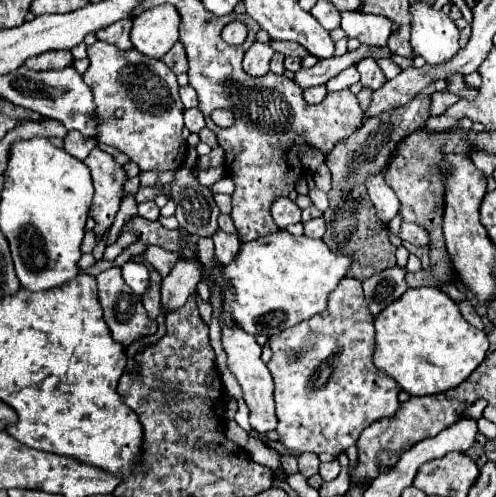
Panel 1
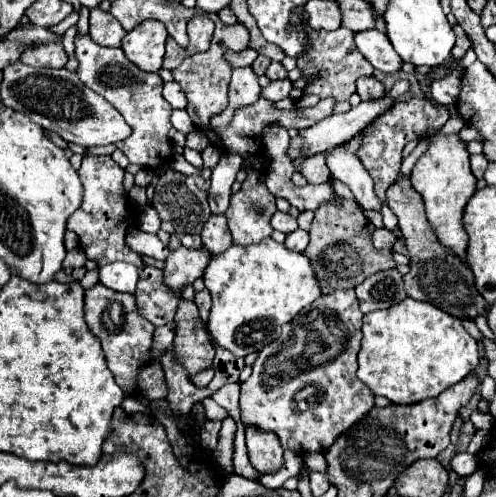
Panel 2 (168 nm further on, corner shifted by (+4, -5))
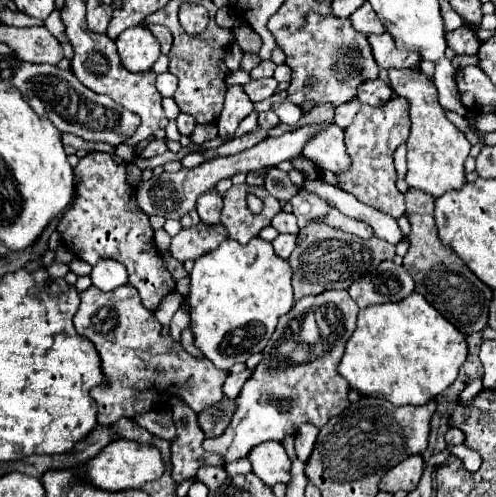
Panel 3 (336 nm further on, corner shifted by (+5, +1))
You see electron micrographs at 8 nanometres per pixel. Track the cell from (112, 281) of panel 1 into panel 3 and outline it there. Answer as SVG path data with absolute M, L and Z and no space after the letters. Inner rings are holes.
M131 285L117 287L109 293L89 287L81 293L81 305L73 323L77 333L89 339L101 357L101 373L107 389L95 387L91 391L99 409L99 425L113 425L117 419L131 419L139 413L159 409L161 401L167 397L181 399L197 413L223 397L221 385L229 371L215 369L205 357L193 357L187 351L175 353L179 345L169 335L161 333L161 323L155 319L153 311L143 309L139 293Z

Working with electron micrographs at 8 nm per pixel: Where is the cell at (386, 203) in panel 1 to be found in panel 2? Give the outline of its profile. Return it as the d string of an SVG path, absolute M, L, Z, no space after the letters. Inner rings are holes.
M336 147L328 153L326 163L328 163L332 177L346 183L352 189L358 205L362 205L366 211L380 211L382 209L382 201L374 191L372 177L368 175L368 171L364 169L364 165L360 163L360 159L356 155Z

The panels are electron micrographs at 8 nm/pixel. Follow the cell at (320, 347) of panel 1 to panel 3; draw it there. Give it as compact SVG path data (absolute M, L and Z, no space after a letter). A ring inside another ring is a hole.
M327 291L299 299L293 309L279 319L273 337L263 349L261 363L235 399L235 419L231 419L223 435L205 439L203 449L221 455L227 465L245 459L253 447L265 441L281 441L285 435L297 433L303 423L323 427L335 413L347 409L349 385L339 377L337 365L347 339L355 331L357 313L359 307L347 291Z

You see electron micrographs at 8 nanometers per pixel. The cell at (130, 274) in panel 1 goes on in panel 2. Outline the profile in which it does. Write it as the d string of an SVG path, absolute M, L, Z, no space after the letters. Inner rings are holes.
M108 263L100 267L100 281L122 293L134 293L138 283L138 269L130 263Z

